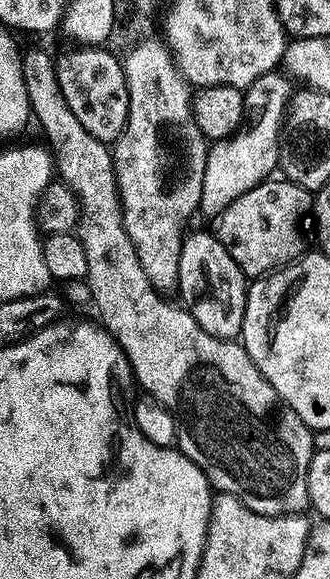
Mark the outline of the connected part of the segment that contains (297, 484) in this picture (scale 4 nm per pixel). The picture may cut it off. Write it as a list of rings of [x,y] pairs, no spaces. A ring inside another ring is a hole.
[[[25,50],[20,64],[22,65],[22,79],[26,81],[26,97],[28,98],[31,118],[35,122],[36,119],[40,122],[40,127],[44,130],[45,137],[48,138],[49,144],[47,143],[47,146],[50,148],[50,154],[54,160],[54,171],[59,182],[66,184],[76,195],[76,204],[80,207],[80,217],[76,220],[74,234],[86,249],[86,269],[88,270],[86,286],[88,286],[89,293],[92,294],[92,303],[96,306],[97,313],[100,314],[101,320],[99,319],[99,322],[104,330],[119,343],[123,358],[126,363],[132,366],[132,371],[136,374],[141,389],[145,391],[143,394],[151,397],[160,407],[172,415],[173,421],[176,423],[175,446],[183,455],[190,457],[190,461],[194,461],[194,465],[198,465],[198,469],[202,469],[202,473],[217,492],[238,497],[238,501],[242,501],[242,505],[246,505],[254,513],[259,515],[299,515],[307,512],[309,506],[308,494],[306,493],[306,469],[310,465],[310,457],[314,450],[314,444],[312,444],[314,432],[312,428],[307,427],[302,421],[302,417],[298,417],[298,413],[294,413],[294,409],[290,409],[290,405],[286,405],[280,400],[274,385],[270,385],[270,381],[266,381],[266,377],[258,369],[258,365],[254,365],[254,361],[249,357],[243,342],[219,339],[210,333],[206,333],[206,329],[202,329],[202,325],[198,325],[198,321],[194,321],[194,317],[187,309],[180,305],[175,307],[174,304],[167,303],[164,300],[167,298],[161,292],[153,289],[146,273],[142,273],[142,265],[138,265],[134,245],[124,228],[124,215],[120,212],[120,190],[116,184],[116,170],[112,164],[112,152],[109,144],[102,143],[90,133],[86,133],[82,121],[78,121],[78,117],[74,117],[70,105],[66,105],[66,97],[62,97],[62,85],[58,85],[56,59],[53,56],[48,56],[44,51]]]

